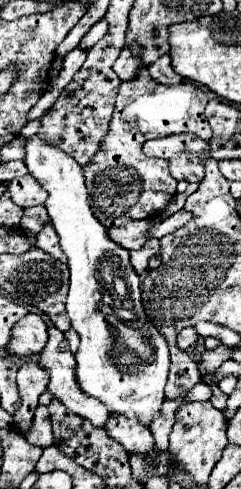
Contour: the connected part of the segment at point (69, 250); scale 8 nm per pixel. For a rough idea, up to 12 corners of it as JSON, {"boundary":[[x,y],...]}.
{"boundary":[[28,137],[24,163],[70,263],[78,387],[144,425],[170,369],[128,251],[82,167]]}

